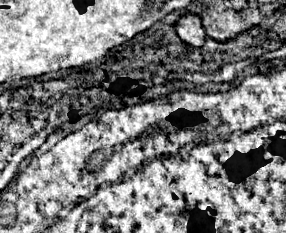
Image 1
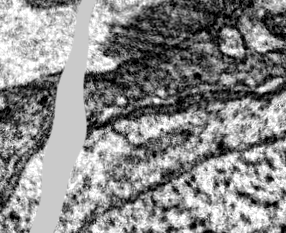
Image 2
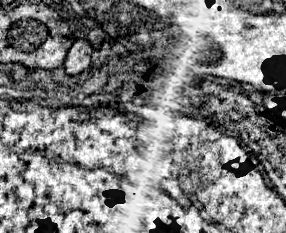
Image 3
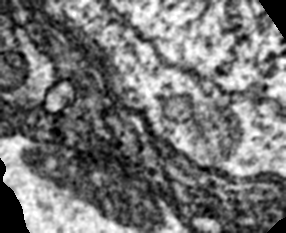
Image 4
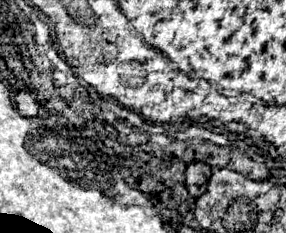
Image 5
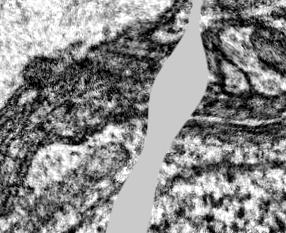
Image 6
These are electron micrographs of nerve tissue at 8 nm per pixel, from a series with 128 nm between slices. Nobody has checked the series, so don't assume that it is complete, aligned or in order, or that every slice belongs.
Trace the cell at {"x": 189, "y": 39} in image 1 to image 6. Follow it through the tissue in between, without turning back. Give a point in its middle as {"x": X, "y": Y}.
{"x": 235, "y": 82}

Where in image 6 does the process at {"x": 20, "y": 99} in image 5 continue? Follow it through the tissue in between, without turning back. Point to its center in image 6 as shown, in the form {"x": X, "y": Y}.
{"x": 30, "y": 95}

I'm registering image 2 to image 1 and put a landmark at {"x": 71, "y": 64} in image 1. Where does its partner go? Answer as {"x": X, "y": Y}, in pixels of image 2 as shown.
{"x": 97, "y": 64}

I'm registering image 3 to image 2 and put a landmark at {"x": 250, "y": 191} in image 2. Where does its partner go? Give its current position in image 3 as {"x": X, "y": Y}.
{"x": 62, "y": 203}

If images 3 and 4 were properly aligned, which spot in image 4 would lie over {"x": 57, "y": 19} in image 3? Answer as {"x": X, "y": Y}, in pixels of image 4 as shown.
{"x": 10, "y": 105}

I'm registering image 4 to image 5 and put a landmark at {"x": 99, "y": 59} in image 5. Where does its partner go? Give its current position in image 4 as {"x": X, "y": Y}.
{"x": 211, "y": 135}

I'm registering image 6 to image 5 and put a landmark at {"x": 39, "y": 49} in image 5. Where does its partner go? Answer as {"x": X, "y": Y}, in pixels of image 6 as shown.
{"x": 7, "y": 156}

